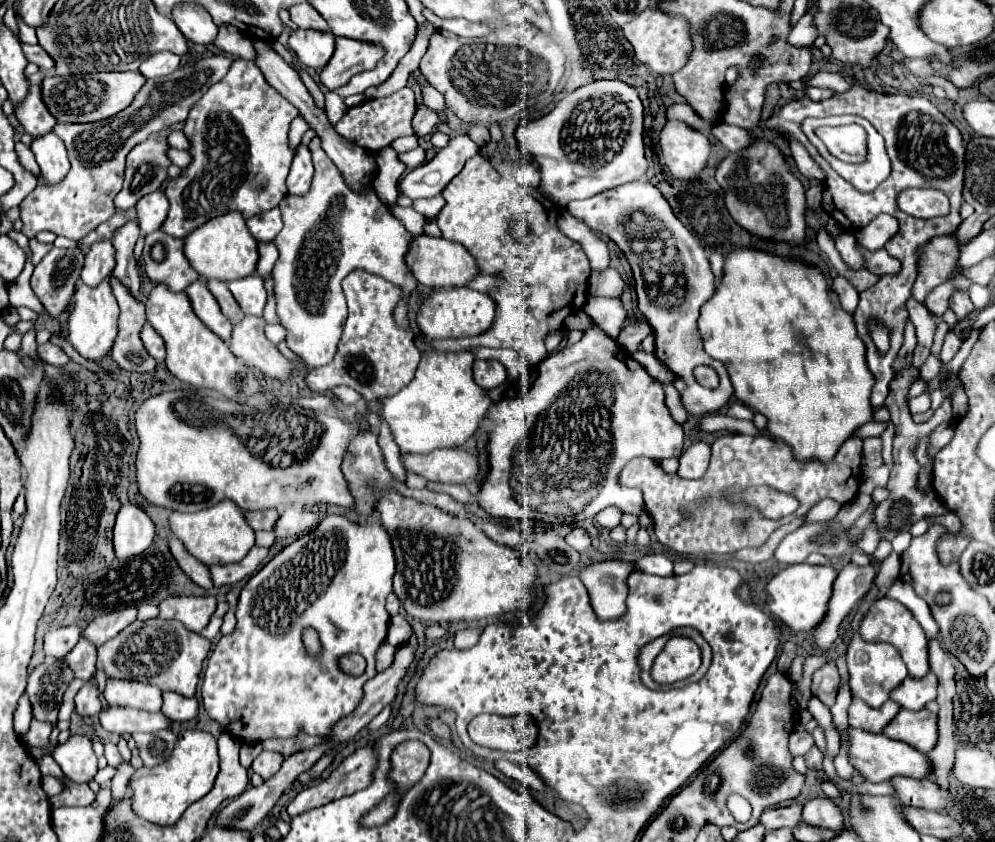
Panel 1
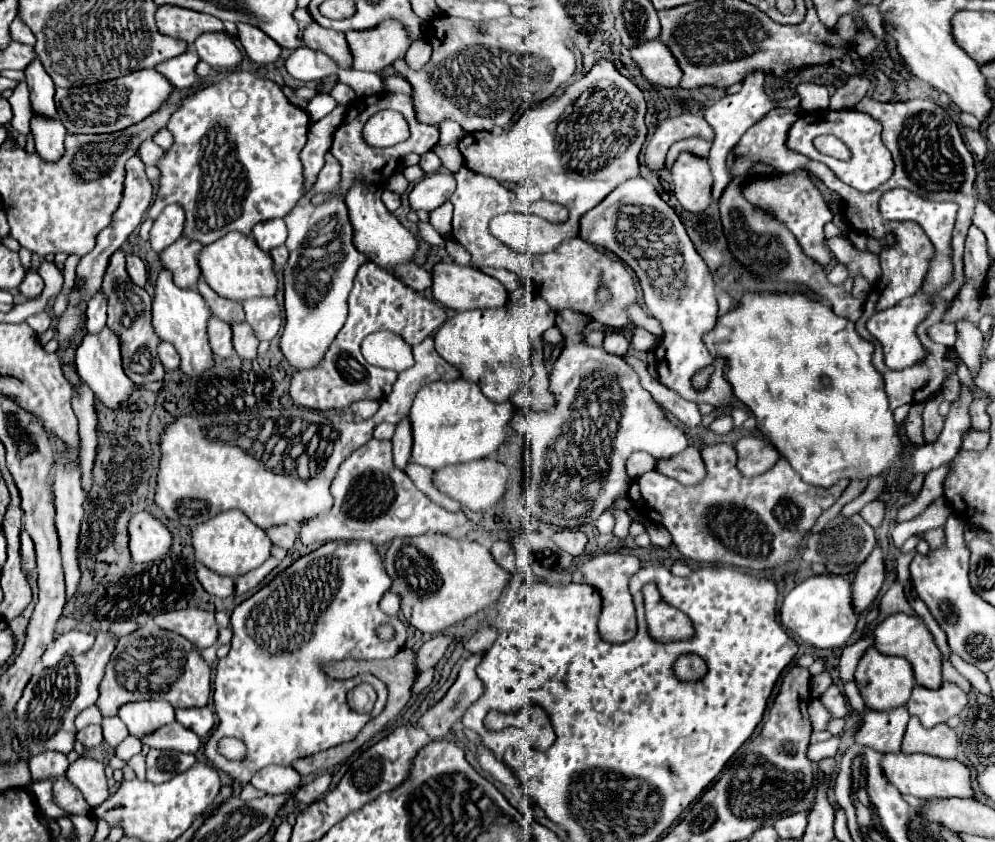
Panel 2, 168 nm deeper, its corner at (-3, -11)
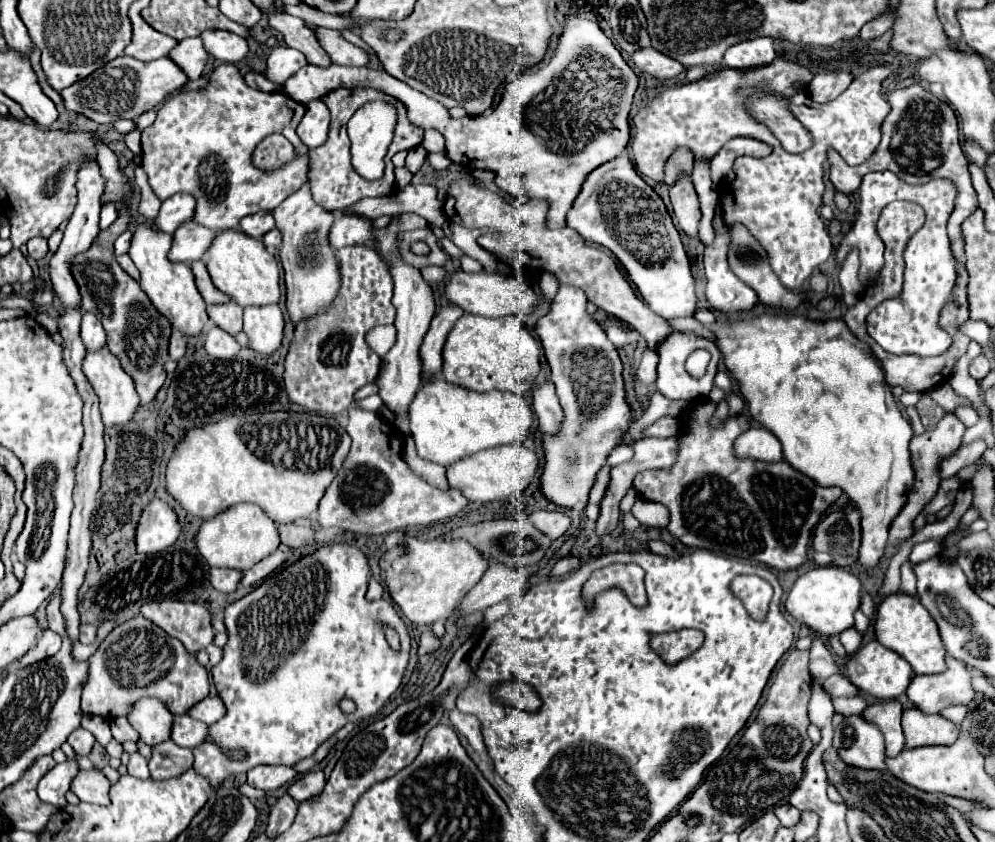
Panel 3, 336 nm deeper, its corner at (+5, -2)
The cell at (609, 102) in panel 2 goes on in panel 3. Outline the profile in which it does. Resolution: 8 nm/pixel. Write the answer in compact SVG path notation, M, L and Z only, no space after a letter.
M572 15L572 17L568 17L568 21L566 21L564 33L562 33L562 37L560 37L560 43L558 43L554 55L552 55L548 61L540 63L538 67L528 69L528 71L522 73L518 79L514 79L514 81L506 87L506 93L504 93L500 105L498 105L488 117L462 117L462 119L450 119L448 109L442 107L442 103L434 103L434 99L426 99L426 95L422 95L422 93L410 89L406 83L394 79L394 77L388 75L386 71L372 71L372 69L366 69L366 67L342 67L342 65L316 67L316 65L306 65L306 67L302 67L298 73L294 73L294 75L284 83L284 93L290 95L290 97L292 97L294 101L298 101L298 103L308 103L308 101L321 98L330 91L340 89L340 87L346 89L374 87L374 89L382 89L382 91L386 91L388 95L400 99L400 101L408 107L410 121L414 121L414 123L416 123L418 127L422 127L422 129L434 127L434 129L438 129L438 131L446 137L446 153L450 155L450 159L452 159L454 163L458 163L458 165L462 165L462 167L466 167L466 169L472 169L472 171L474 171L474 169L488 169L488 171L494 171L494 173L496 173L496 185L498 185L502 191L510 193L510 195L520 195L520 193L522 193L522 187L524 187L526 193L528 193L528 197L544 197L544 199L548 199L548 201L550 201L550 209L548 209L548 219L550 219L550 223L546 223L546 225L548 225L550 229L562 229L562 227L566 225L566 213L570 211L574 199L576 199L578 193L582 191L582 183L586 181L586 177L588 177L596 167L600 167L600 165L604 165L604 163L616 159L618 155L622 155L622 153L626 151L628 141L630 141L628 111L630 111L630 105L632 105L632 97L634 97L634 93L636 93L636 89L638 89L638 77L636 77L636 73L626 65L626 61L622 59L622 55L618 53L618 49L612 45L612 41L602 33L602 29L598 27L598 23L588 21L588 19L580 19L580 17L574 17L574 15Z

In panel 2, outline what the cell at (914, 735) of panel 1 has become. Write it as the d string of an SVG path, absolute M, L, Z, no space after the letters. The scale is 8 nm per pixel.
M910 718L908 730L902 742L904 754L930 754L938 758L956 758L958 736L948 724L938 724L934 728L924 728L918 718Z

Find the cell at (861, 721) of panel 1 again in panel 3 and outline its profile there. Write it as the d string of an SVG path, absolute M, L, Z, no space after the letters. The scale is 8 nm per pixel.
M898 699L890 701L876 701L868 705L862 713L862 717L870 723L874 723L886 741L886 755L894 757L904 749L904 735L900 729L900 715L902 715L902 703Z

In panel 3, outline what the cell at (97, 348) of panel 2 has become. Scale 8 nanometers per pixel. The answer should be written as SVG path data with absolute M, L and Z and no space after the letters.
M104 345L98 351L88 351L86 353L86 357L82 361L82 371L88 377L90 385L94 387L96 395L100 397L100 413L102 413L104 425L122 425L122 423L128 423L134 417L140 399L138 399L138 393L134 389L134 381L120 367L120 361L116 359L116 355L110 353L108 345Z

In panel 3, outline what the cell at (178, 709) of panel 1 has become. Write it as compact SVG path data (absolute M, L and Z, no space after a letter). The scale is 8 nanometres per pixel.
M206 697L206 699L202 699L200 703L196 703L190 711L188 711L188 715L192 717L192 719L198 719L198 721L202 721L202 723L208 723L208 725L212 725L212 723L216 723L222 715L224 715L224 703L218 699L218 697Z

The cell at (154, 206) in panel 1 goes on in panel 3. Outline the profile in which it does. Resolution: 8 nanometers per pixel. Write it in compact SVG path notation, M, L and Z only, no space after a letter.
M176 193L172 197L168 197L166 201L162 201L160 213L156 217L156 229L164 231L164 233L174 233L182 221L192 219L194 215L194 197L190 195L182 195Z

